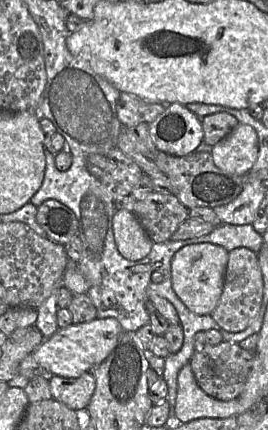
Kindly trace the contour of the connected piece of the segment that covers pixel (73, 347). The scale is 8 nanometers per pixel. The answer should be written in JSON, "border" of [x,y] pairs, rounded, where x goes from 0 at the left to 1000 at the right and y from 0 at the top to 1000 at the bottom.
{"border":[[[358,740],[332,749],[220,763],[209,774],[138,807],[119,826],[187,872],[291,879],[347,860],[407,828],[433,807],[455,774],[455,760],[437,742]]]}

